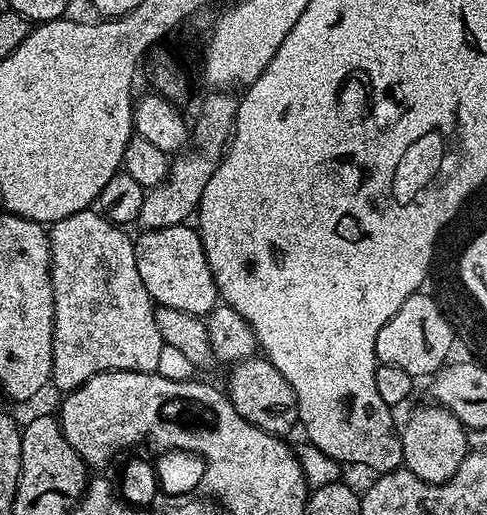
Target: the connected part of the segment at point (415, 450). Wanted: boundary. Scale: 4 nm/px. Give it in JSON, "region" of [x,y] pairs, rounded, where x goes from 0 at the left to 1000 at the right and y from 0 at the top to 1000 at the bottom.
{"region":[[[881,784],[862,788],[838,812],[838,821],[828,821],[819,837],[830,880],[830,905],[850,924],[875,932],[883,940],[908,940],[940,917],[949,893],[965,880],[961,862],[963,837],[914,788]]]}

